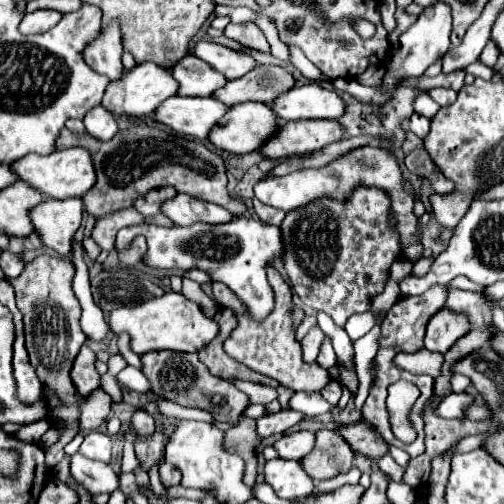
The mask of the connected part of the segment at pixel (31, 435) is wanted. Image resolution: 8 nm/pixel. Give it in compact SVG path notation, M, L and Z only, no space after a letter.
M41 418L41 420L25 426L25 428L17 434L17 438L27 440L27 442L39 442L39 438L41 438L47 430L49 430L49 420L47 420L47 418Z

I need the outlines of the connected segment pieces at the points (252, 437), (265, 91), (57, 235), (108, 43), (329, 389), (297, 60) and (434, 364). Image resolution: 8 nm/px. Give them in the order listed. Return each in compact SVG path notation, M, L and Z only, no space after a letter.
M243 418L239 426L227 430L225 446L245 458L245 484L253 486L257 478L257 448L261 446L261 436L255 432L255 420Z
M257 66L249 74L237 80L229 80L225 88L213 94L221 98L227 106L239 102L263 102L271 104L277 96L291 90L295 86L295 78L283 70L281 66Z
M47 198L33 210L33 224L37 226L37 234L41 236L43 244L53 248L59 256L71 254L71 238L81 226L83 218L83 200L69 198L69 200L53 200Z
M111 22L107 28L101 30L101 38L97 42L91 42L85 50L85 60L93 70L99 74L105 74L111 80L121 80L123 76L123 64L121 64L121 36L117 30L117 22Z
M330 380L320 391L322 397L333 406L337 406L341 397L341 386L338 382Z
M287 46L290 51L292 64L301 72L302 75L310 80L328 81L328 78L321 74L321 71L306 58L304 53L297 46Z
M419 350L415 354L397 354L393 358L393 364L399 366L401 370L409 370L413 374L429 374L433 378L441 376L441 366L443 366L443 356L433 354L429 350Z

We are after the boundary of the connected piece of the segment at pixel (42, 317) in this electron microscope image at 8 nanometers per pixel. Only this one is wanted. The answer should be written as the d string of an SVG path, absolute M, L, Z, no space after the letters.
M41 254L41 256L37 256L33 262L29 262L25 266L25 270L23 270L23 274L19 278L9 280L9 282L13 282L15 296L17 296L17 308L23 312L23 320L25 320L25 348L27 348L27 354L29 354L29 362L35 368L39 382L45 388L49 388L51 392L55 392L57 398L59 398L59 402L61 402L59 410L55 414L51 414L51 422L53 422L53 426L57 430L61 430L61 434L59 434L57 444L53 444L47 450L47 464L49 466L53 466L53 464L57 464L57 462L61 462L65 458L65 450L63 448L73 440L73 434L79 434L79 406L85 400L77 392L77 388L75 388L75 384L73 384L73 380L69 376L71 374L71 368L73 368L73 362L75 362L75 358L79 354L79 348L87 340L87 336L83 334L83 330L79 326L81 304L79 304L79 300L77 300L77 296L73 292L73 286L71 286L73 276L75 276L75 266L69 260Z

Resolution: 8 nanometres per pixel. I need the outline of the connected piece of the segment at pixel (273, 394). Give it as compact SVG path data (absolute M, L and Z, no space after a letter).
M237 380L233 384L249 396L251 404L269 404L277 398L277 390L271 388L271 386L261 386L261 384L255 384L255 382L245 382L245 380Z

